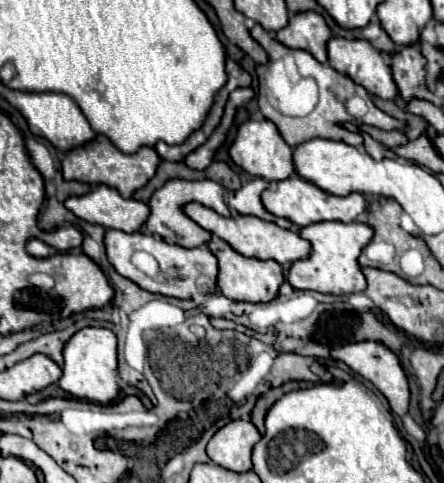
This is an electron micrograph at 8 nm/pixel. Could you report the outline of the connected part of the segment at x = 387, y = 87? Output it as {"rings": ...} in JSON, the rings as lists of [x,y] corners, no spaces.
{"rings":[[[332,38],[327,44],[327,54],[328,62],[336,72],[358,82],[382,100],[394,98],[390,66],[384,62],[382,52],[374,50],[368,40]]]}

